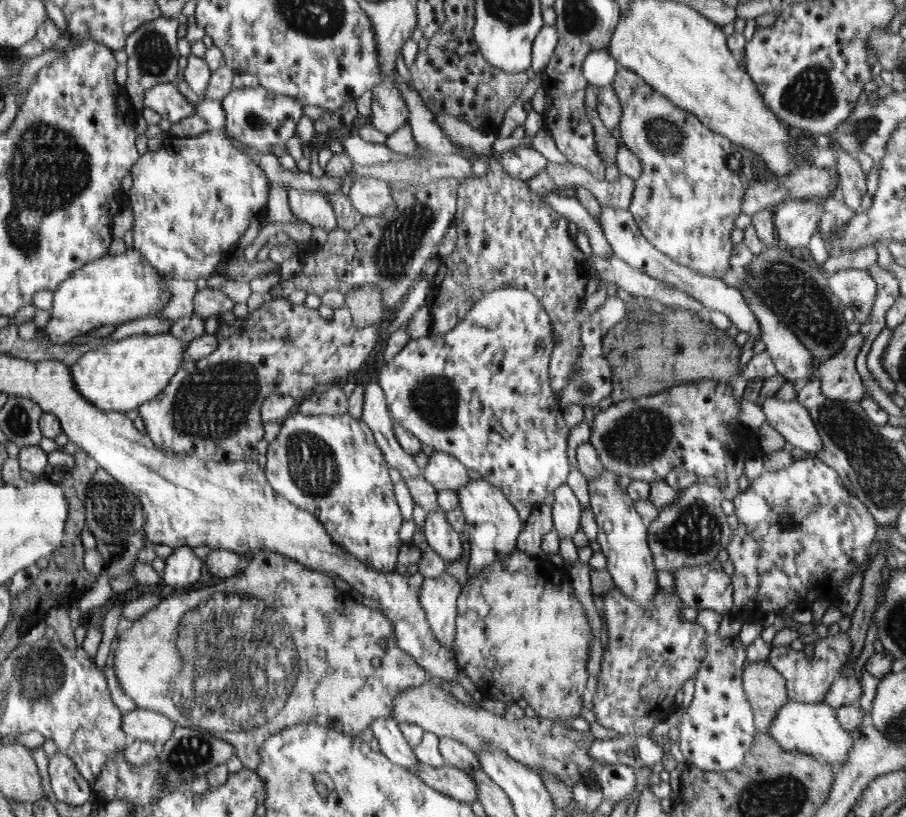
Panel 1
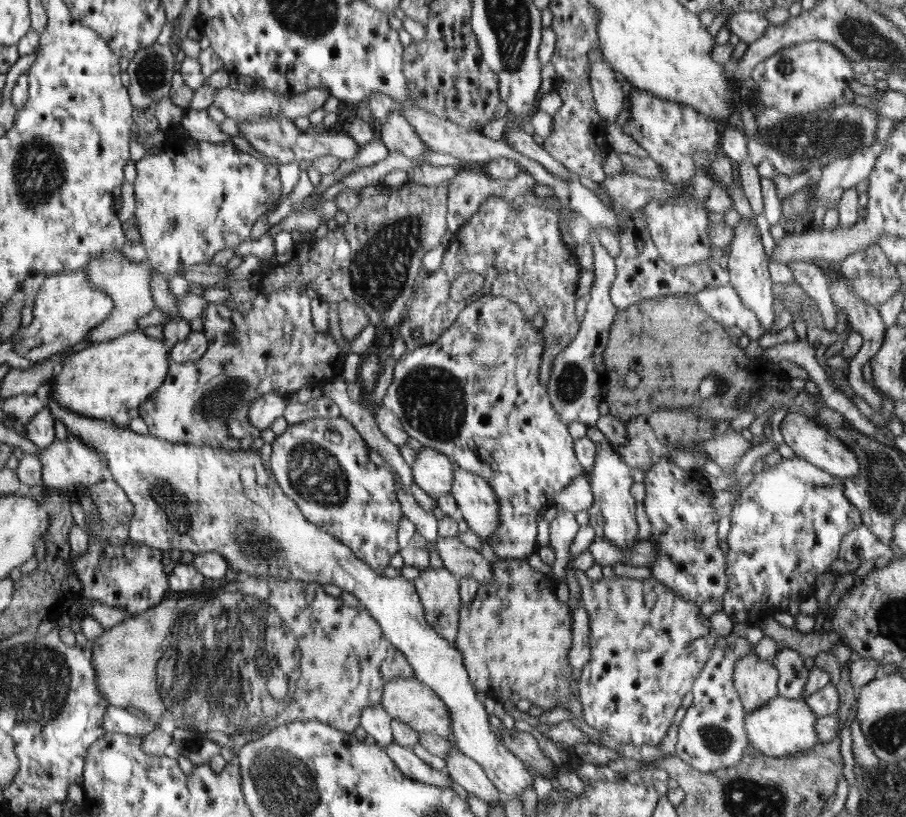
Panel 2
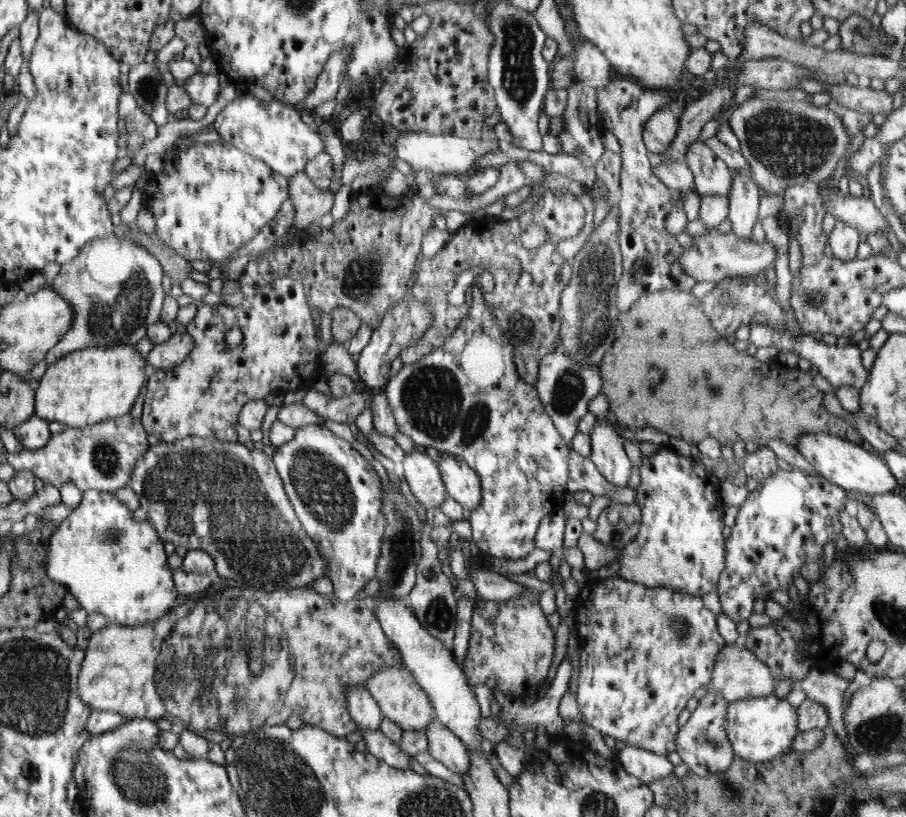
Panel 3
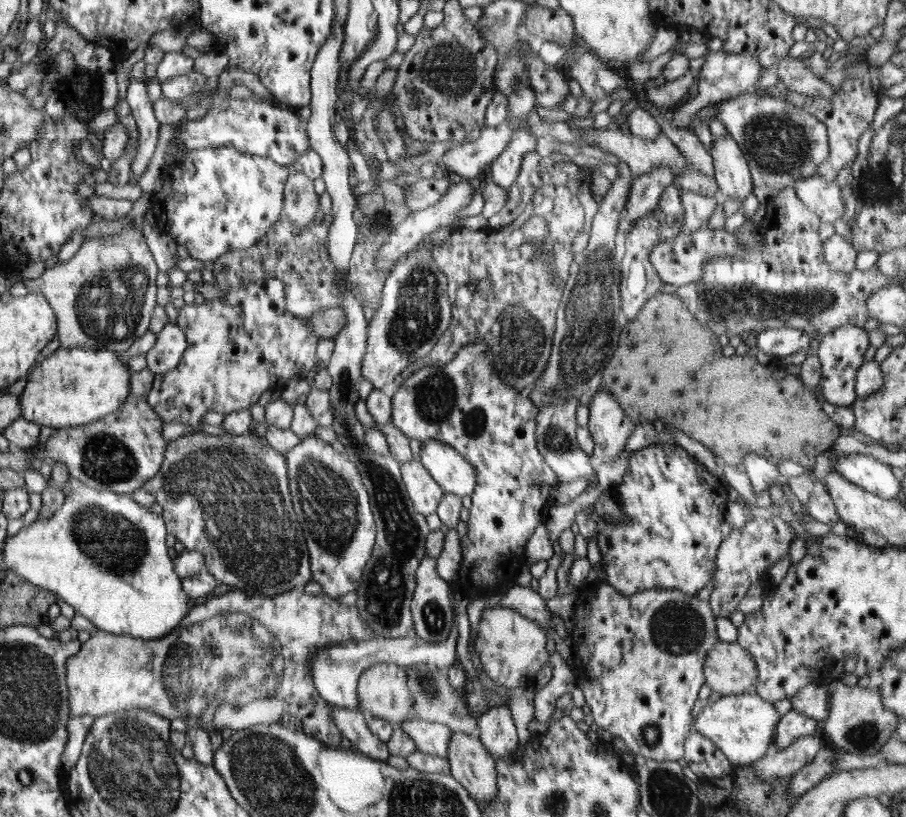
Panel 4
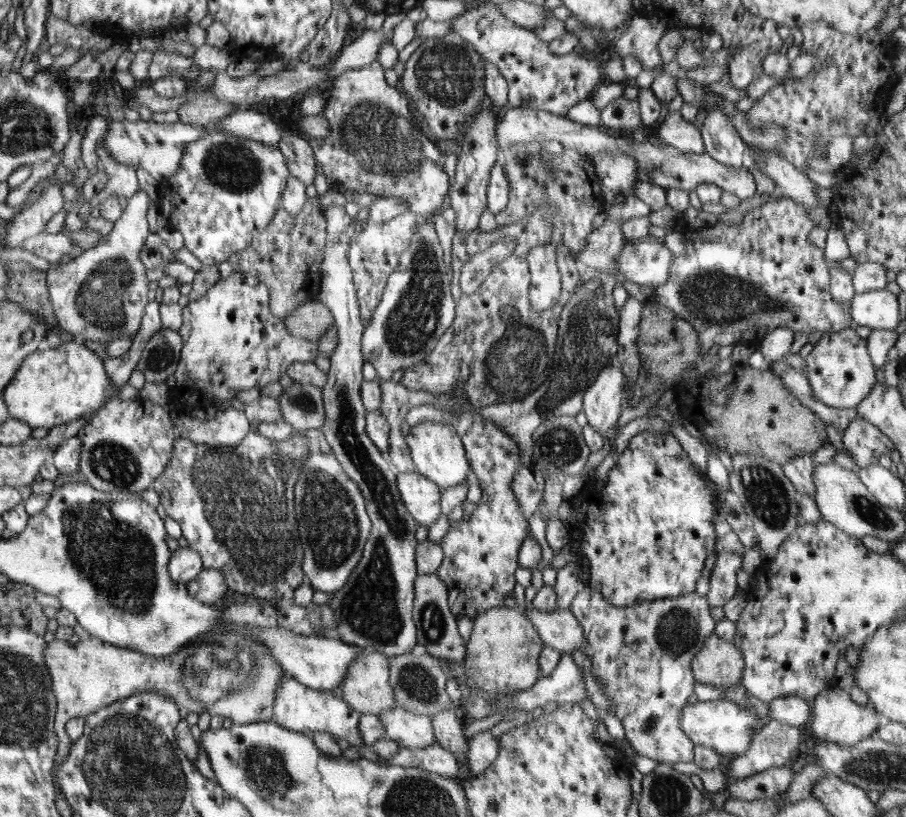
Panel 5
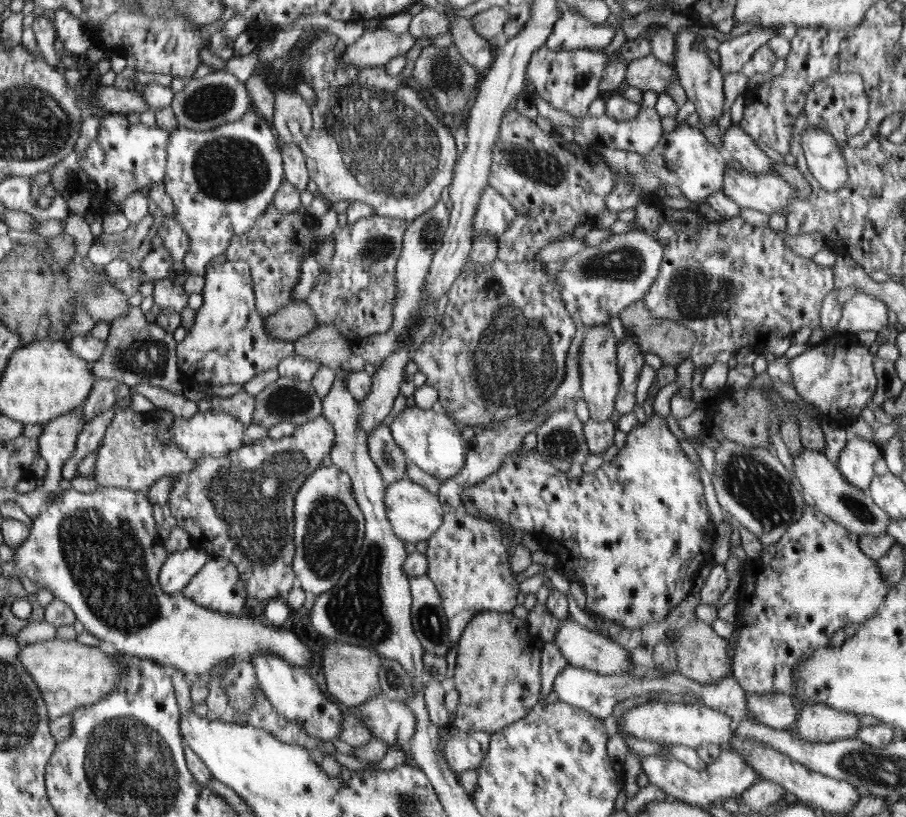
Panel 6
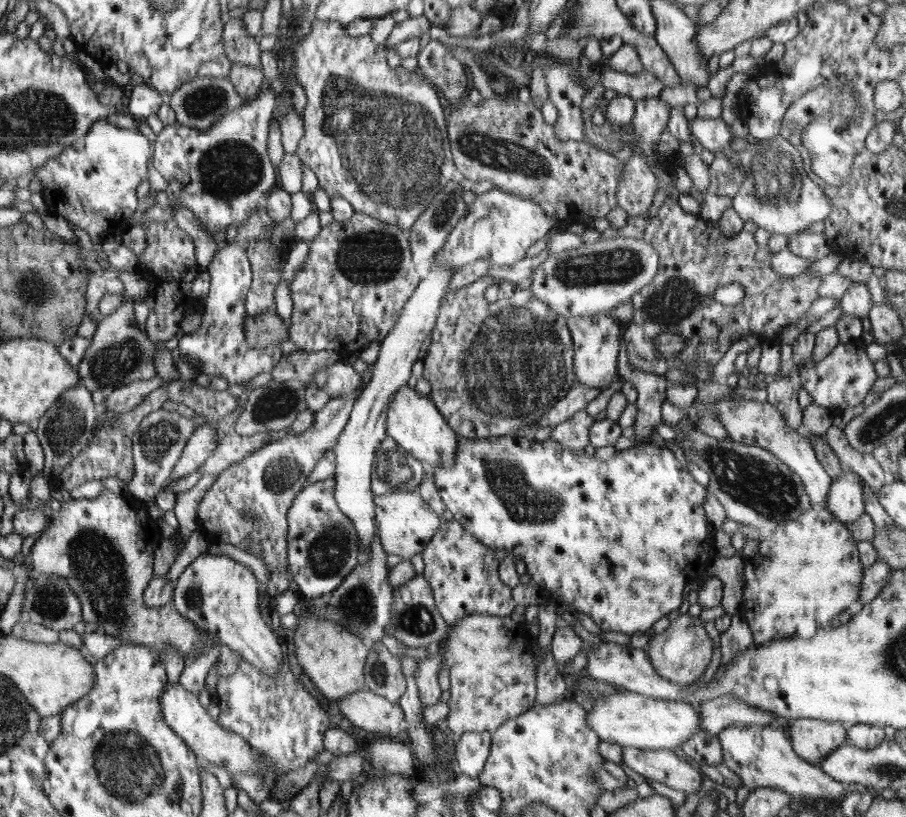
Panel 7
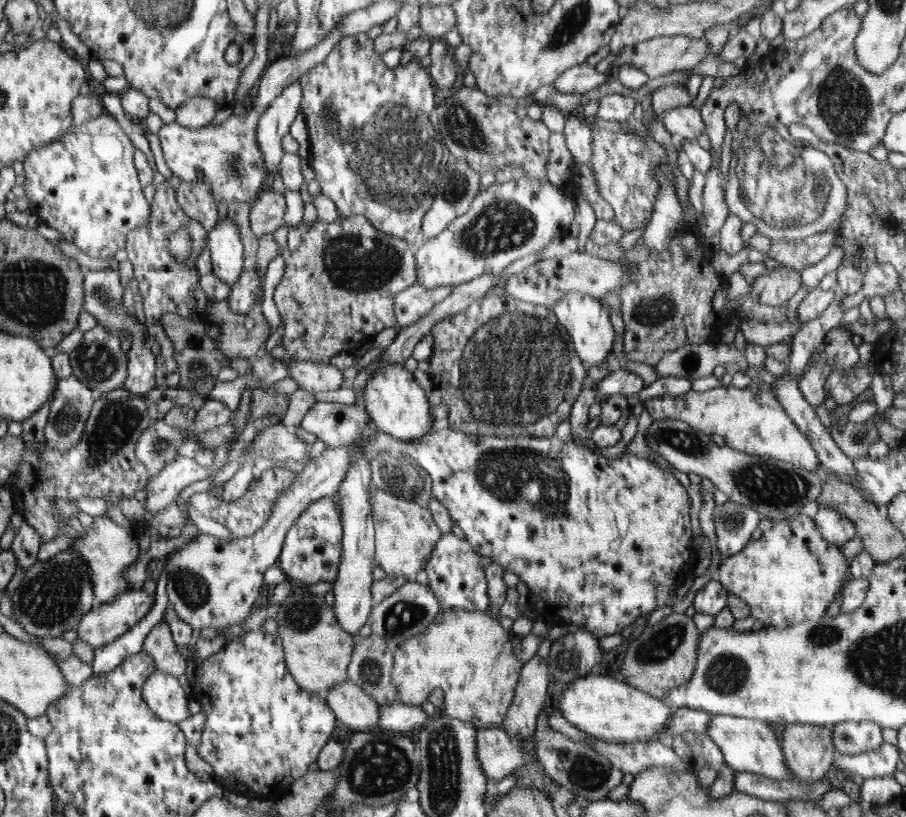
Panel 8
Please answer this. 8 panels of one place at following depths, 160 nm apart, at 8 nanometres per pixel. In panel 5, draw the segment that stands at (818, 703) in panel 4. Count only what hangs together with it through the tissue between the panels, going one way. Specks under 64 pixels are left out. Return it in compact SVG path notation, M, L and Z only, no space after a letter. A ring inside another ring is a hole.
M781 697L768 704L771 720L802 727L811 719L812 703L809 700L798 697Z

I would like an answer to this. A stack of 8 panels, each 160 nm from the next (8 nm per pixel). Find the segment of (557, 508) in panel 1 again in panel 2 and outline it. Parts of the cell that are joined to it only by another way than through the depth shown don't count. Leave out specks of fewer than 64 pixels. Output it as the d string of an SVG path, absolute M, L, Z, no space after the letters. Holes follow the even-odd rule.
M559 509L549 524L550 546L555 552L552 575L560 582L566 579L566 567L569 560L569 548L579 531L575 513Z

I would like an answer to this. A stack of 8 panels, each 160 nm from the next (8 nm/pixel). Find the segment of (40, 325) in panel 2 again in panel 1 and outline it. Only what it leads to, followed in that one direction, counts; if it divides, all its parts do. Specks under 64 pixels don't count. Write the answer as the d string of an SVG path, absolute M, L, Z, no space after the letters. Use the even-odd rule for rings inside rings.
M130 248L118 256L106 256L89 265L82 266L68 280L64 281L53 294L52 314L49 322L39 330L48 338L48 345L68 345L73 338L96 331L102 326L123 325L136 318L155 317L171 299L165 285L165 277L154 270L140 251Z

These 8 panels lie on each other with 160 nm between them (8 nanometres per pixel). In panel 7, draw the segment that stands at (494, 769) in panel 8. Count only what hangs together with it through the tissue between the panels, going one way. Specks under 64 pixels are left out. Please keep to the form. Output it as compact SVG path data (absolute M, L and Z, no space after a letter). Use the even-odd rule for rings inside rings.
M466 732L456 737L456 771L463 776L476 778L483 771L492 750L492 733Z

